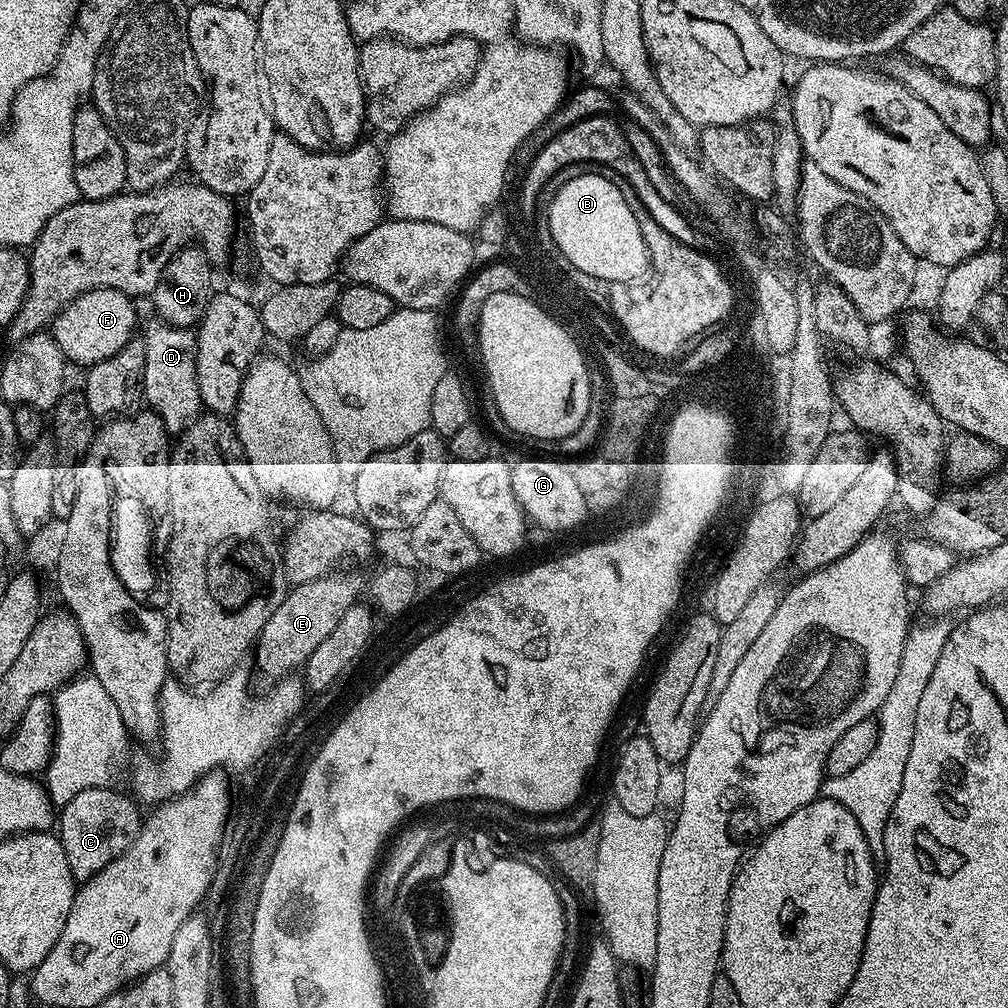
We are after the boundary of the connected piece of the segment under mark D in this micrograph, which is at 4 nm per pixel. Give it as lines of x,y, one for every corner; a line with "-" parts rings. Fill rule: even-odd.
155,322
142,333
146,362
142,400
158,419
164,421
169,433
179,434
186,425
201,415
196,373
196,334
192,328
175,328
173,324

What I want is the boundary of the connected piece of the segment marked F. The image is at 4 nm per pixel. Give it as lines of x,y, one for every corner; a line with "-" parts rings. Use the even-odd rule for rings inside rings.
95,288
65,304
50,325
64,359
73,365
91,366
118,354
134,338
136,308
132,304
133,297
113,288

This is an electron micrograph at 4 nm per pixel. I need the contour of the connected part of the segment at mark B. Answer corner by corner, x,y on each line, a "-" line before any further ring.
575,176
566,182
547,205
546,217
558,250
583,273
621,282
635,282
648,275
648,243
638,230
638,218
606,176

